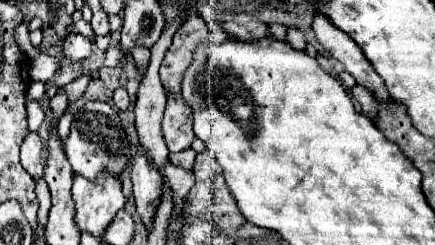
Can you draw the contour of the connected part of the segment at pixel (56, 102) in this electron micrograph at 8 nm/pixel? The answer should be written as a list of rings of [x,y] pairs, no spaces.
[[[57,88],[57,94],[51,98],[49,106],[51,106],[51,110],[53,110],[57,116],[63,114],[63,110],[67,108],[67,94],[65,94],[63,88]]]

